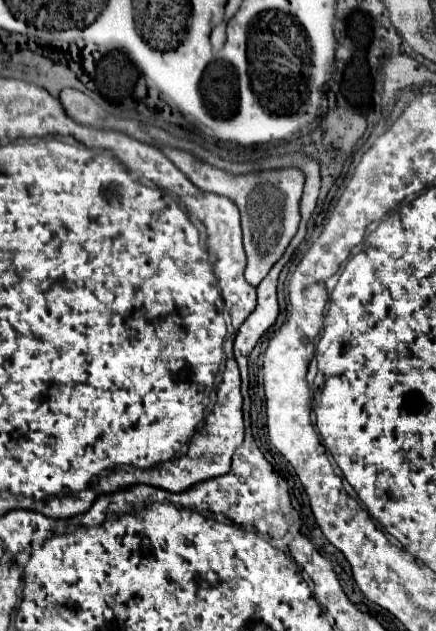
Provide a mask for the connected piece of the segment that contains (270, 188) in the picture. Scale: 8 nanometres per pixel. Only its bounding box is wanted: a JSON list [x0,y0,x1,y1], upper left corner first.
[161,147,303,287]

